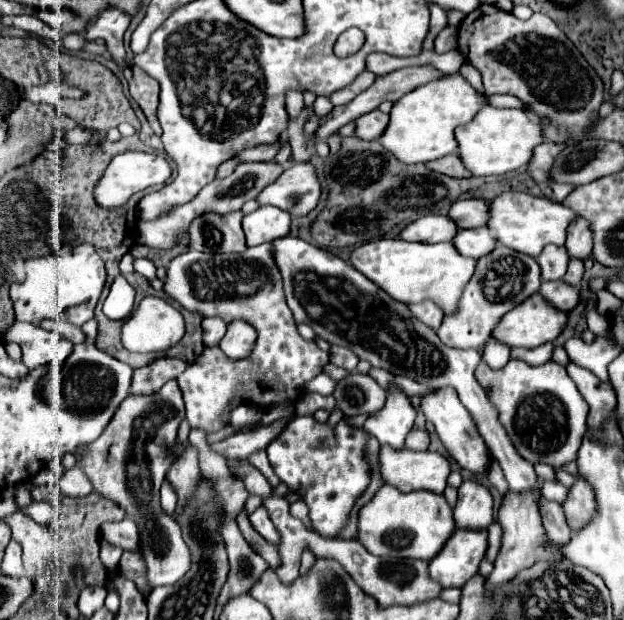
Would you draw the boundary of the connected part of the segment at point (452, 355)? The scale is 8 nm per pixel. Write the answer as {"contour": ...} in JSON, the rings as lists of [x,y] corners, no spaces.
{"contour":[[[284,236],[272,242],[272,256],[282,274],[284,296],[296,322],[306,322],[318,336],[330,344],[350,348],[360,360],[368,360],[372,366],[404,374],[428,388],[454,388],[472,414],[488,450],[500,462],[510,490],[524,492],[534,488],[534,466],[514,450],[512,440],[498,420],[498,408],[490,404],[484,388],[474,378],[474,370],[480,364],[476,350],[446,348],[434,330],[422,326],[410,314],[406,304],[392,300],[372,280],[328,250],[294,236]]]}

